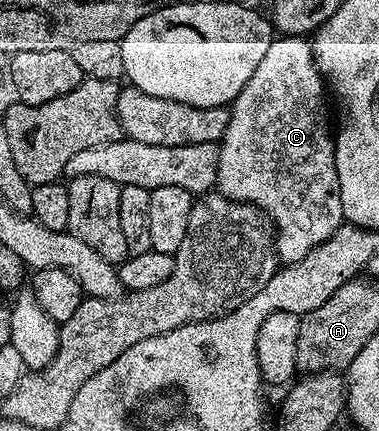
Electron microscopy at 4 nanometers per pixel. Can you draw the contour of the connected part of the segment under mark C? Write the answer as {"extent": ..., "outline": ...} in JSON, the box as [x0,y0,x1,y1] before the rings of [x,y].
{"extent":[215,36,345,264],"outline":[[[303,36],[276,37],[269,44],[269,52],[265,52],[261,64],[257,64],[257,72],[249,76],[249,84],[245,84],[230,103],[229,124],[222,142],[218,143],[219,163],[215,177],[218,193],[232,202],[256,206],[267,215],[275,235],[275,252],[283,264],[300,262],[309,256],[345,222],[337,184],[333,118],[327,115],[327,98],[325,79],[315,63],[312,43]]]}

